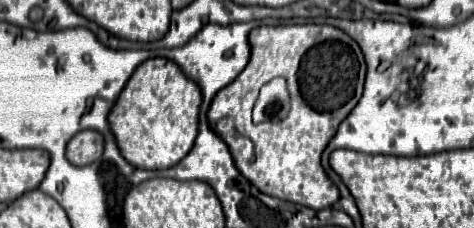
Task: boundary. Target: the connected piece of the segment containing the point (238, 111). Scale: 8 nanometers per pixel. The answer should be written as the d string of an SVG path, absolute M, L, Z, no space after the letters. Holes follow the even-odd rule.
M312 23L286 25L286 27L266 27L266 25L256 27L250 33L250 47L252 55L246 69L226 89L218 91L210 105L208 111L210 129L216 131L216 135L230 147L238 171L262 193L316 211L332 207L340 199L340 191L330 181L330 177L322 167L322 153L328 147L330 139L336 135L338 125L352 113L352 109L362 99L366 81L366 61L362 49L342 29ZM274 77L284 77L288 81L288 91L292 95L292 111L288 113L286 119L282 119L276 125L252 125L252 107L254 107L252 103L256 103L260 89Z

